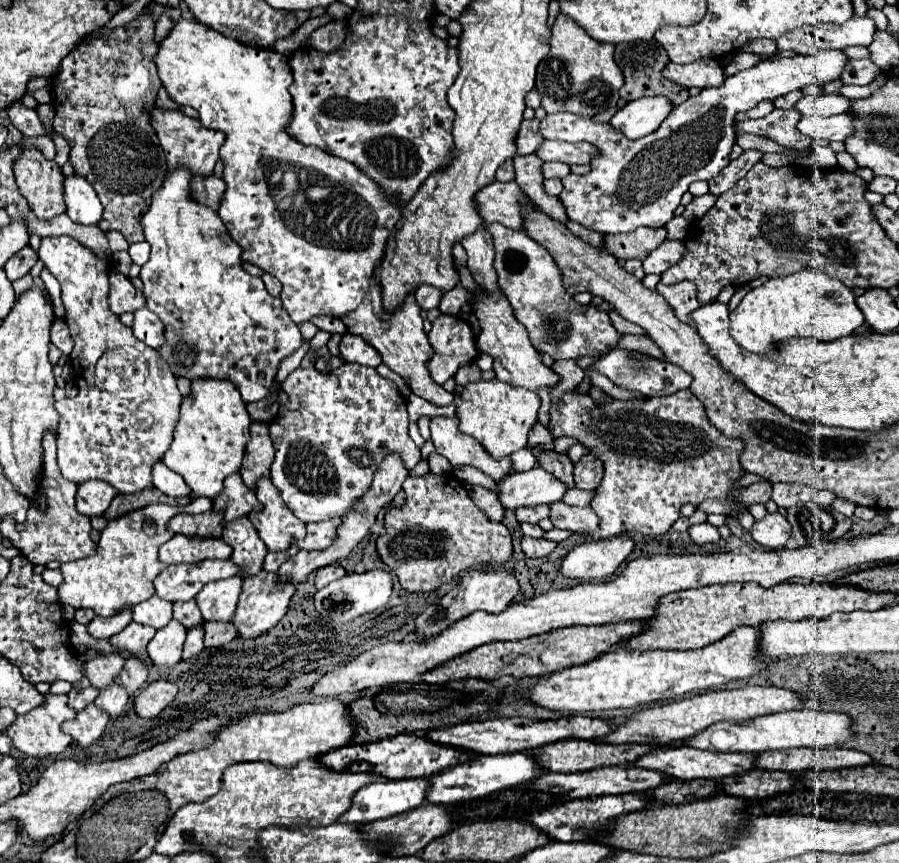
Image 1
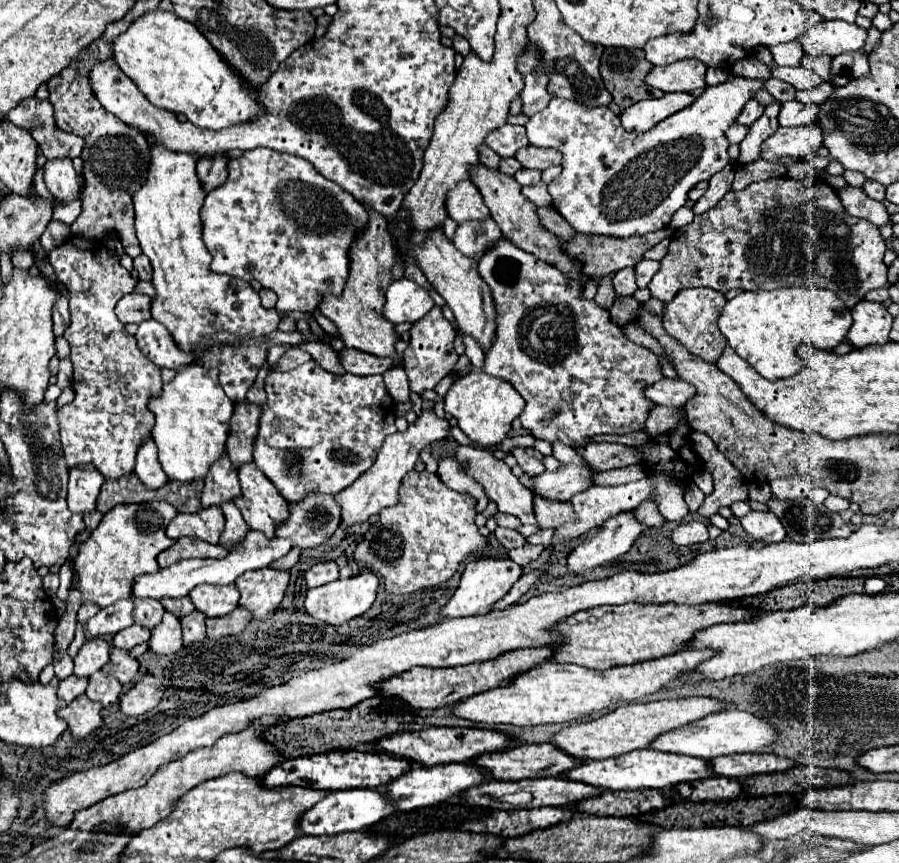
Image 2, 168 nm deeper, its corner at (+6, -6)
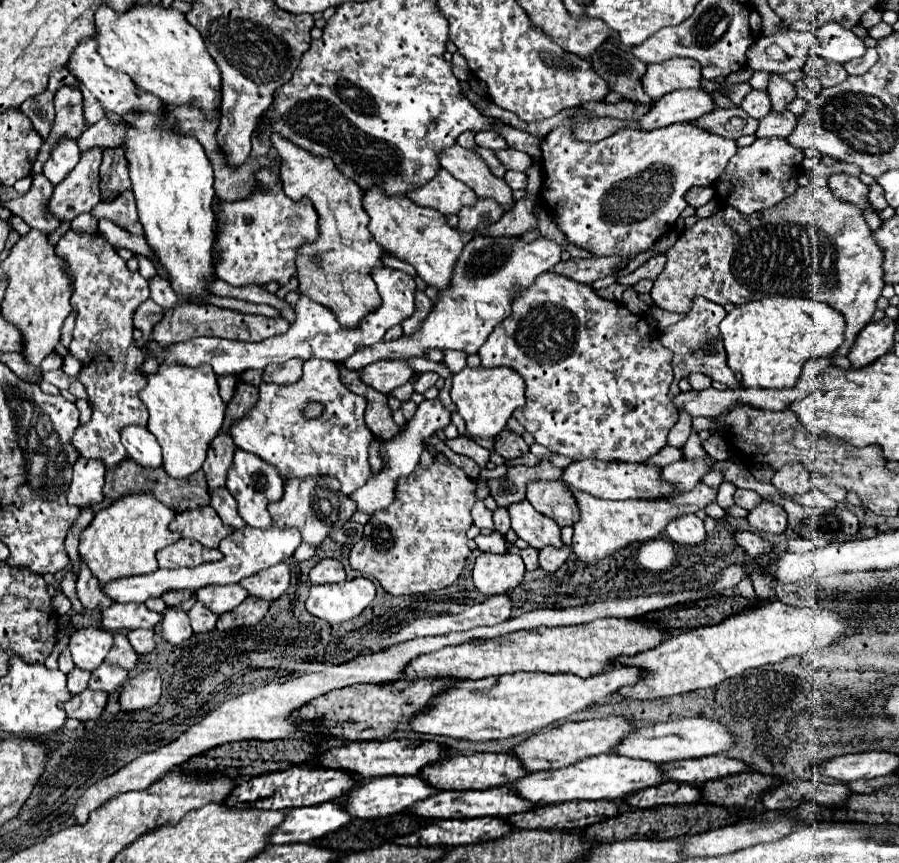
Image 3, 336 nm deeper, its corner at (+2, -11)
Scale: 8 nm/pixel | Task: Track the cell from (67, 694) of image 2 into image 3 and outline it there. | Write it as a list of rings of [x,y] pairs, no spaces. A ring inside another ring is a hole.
[[[74,667],[68,675],[68,691],[72,695],[78,695],[80,691],[84,691],[88,687],[88,679],[90,679],[90,671],[82,671],[78,667]]]

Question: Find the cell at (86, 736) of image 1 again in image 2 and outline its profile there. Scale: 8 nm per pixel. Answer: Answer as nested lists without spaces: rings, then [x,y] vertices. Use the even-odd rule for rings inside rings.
[[[80,696],[74,702],[70,702],[66,708],[62,708],[60,716],[68,722],[68,732],[76,740],[82,740],[102,726],[100,710],[102,706],[98,706],[98,702],[92,702],[86,696]]]

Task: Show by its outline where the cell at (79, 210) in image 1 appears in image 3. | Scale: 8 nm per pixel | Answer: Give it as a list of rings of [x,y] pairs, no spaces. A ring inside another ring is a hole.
[[[60,139],[60,143],[56,143],[52,155],[44,163],[46,179],[52,181],[52,185],[60,183],[74,169],[78,159],[80,159],[80,149],[76,139]]]

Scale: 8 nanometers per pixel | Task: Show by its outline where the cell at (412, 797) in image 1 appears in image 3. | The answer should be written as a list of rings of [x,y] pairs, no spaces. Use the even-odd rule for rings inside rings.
[[[320,803],[314,807],[296,807],[286,813],[286,819],[270,835],[272,845],[284,843],[312,843],[340,827],[348,825],[352,817],[340,803]]]

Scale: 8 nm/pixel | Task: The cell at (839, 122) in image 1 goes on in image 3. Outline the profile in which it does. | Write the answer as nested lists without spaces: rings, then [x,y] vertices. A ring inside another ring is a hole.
[[[756,139],[748,147],[738,147],[736,155],[728,161],[724,173],[714,181],[714,191],[720,203],[726,203],[742,215],[752,215],[766,207],[772,207],[792,195],[798,184],[794,167],[804,161],[804,153],[792,147],[786,139]]]

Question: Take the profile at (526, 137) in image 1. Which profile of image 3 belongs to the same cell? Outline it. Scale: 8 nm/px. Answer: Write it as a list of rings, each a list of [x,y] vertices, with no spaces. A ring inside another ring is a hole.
[[[480,131],[480,133],[476,133],[476,143],[480,147],[492,149],[492,151],[500,151],[500,149],[508,147],[506,139],[500,133],[496,133],[496,131]]]

